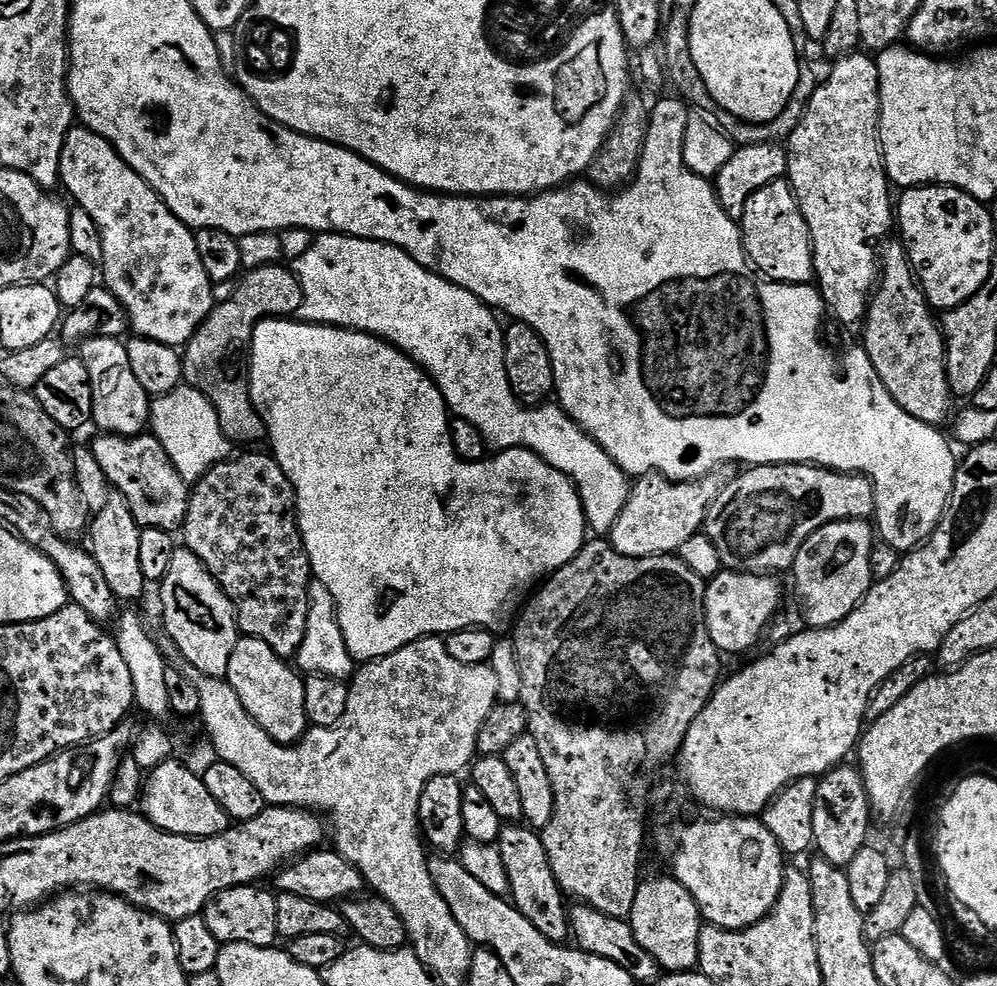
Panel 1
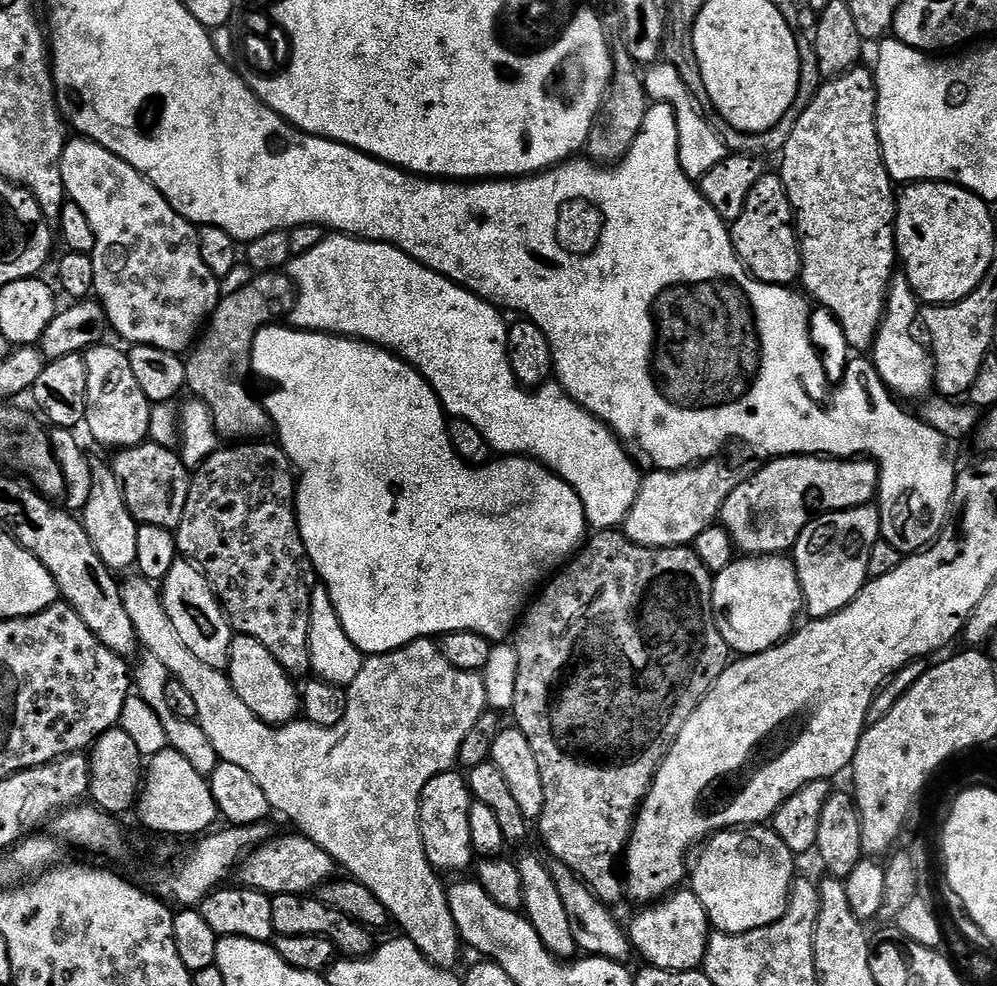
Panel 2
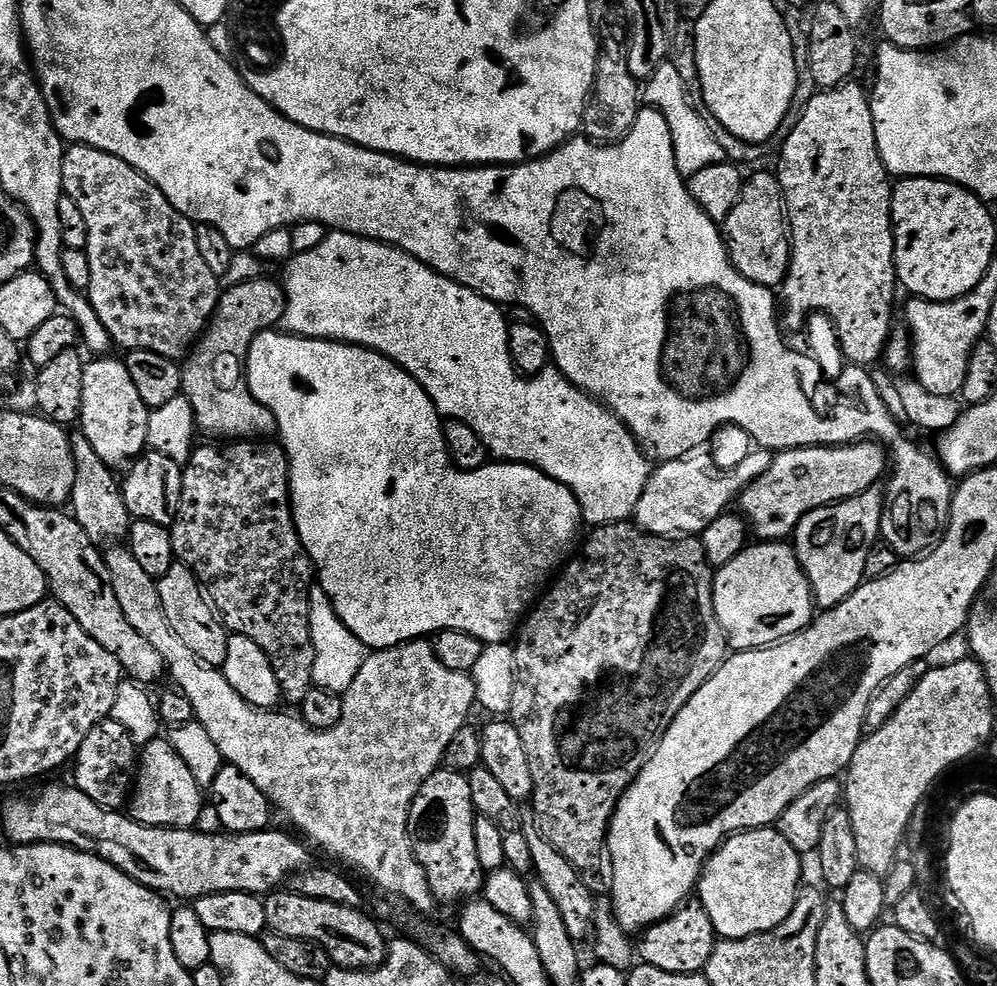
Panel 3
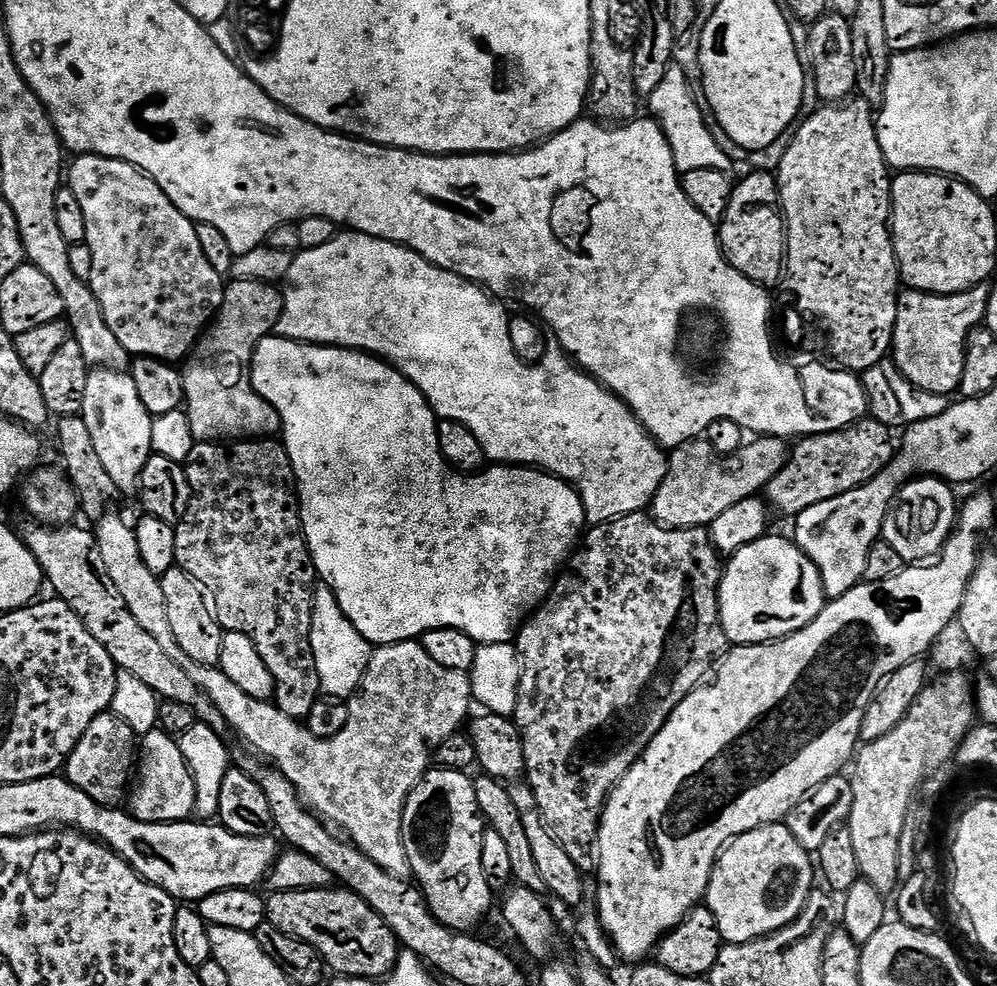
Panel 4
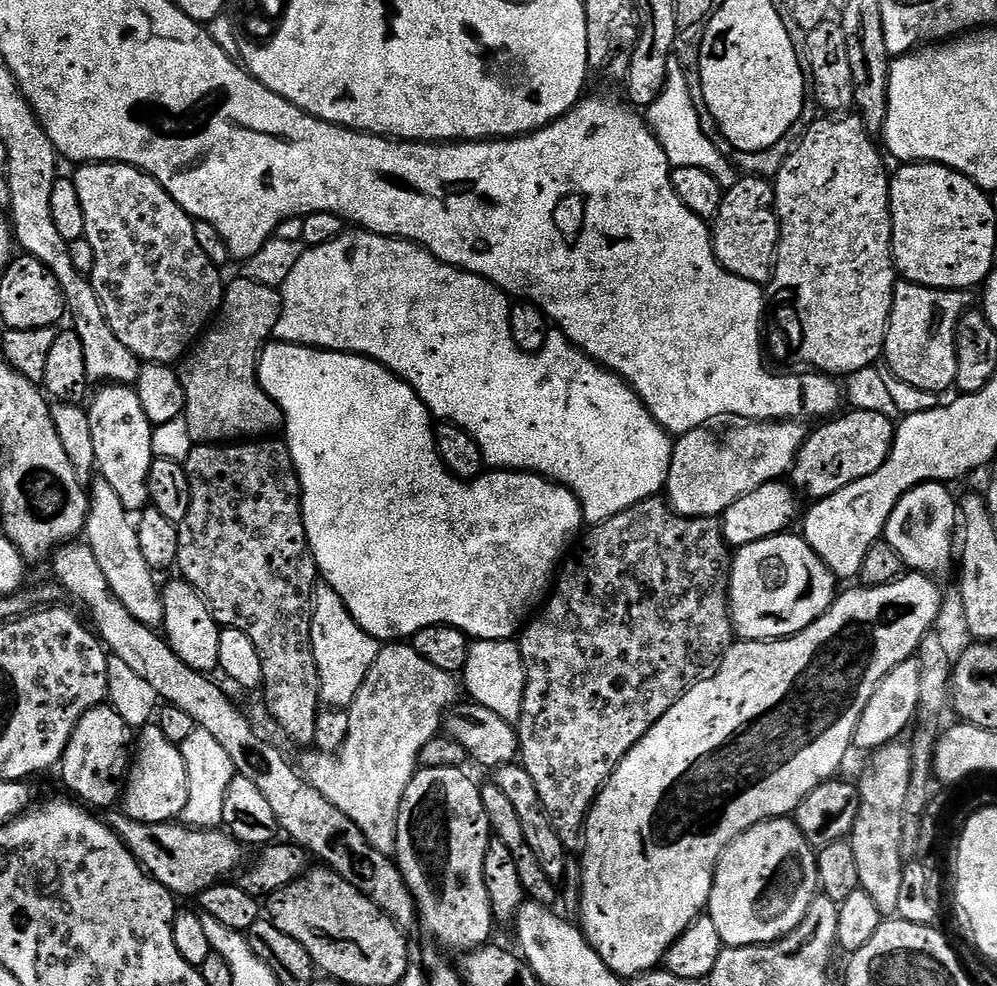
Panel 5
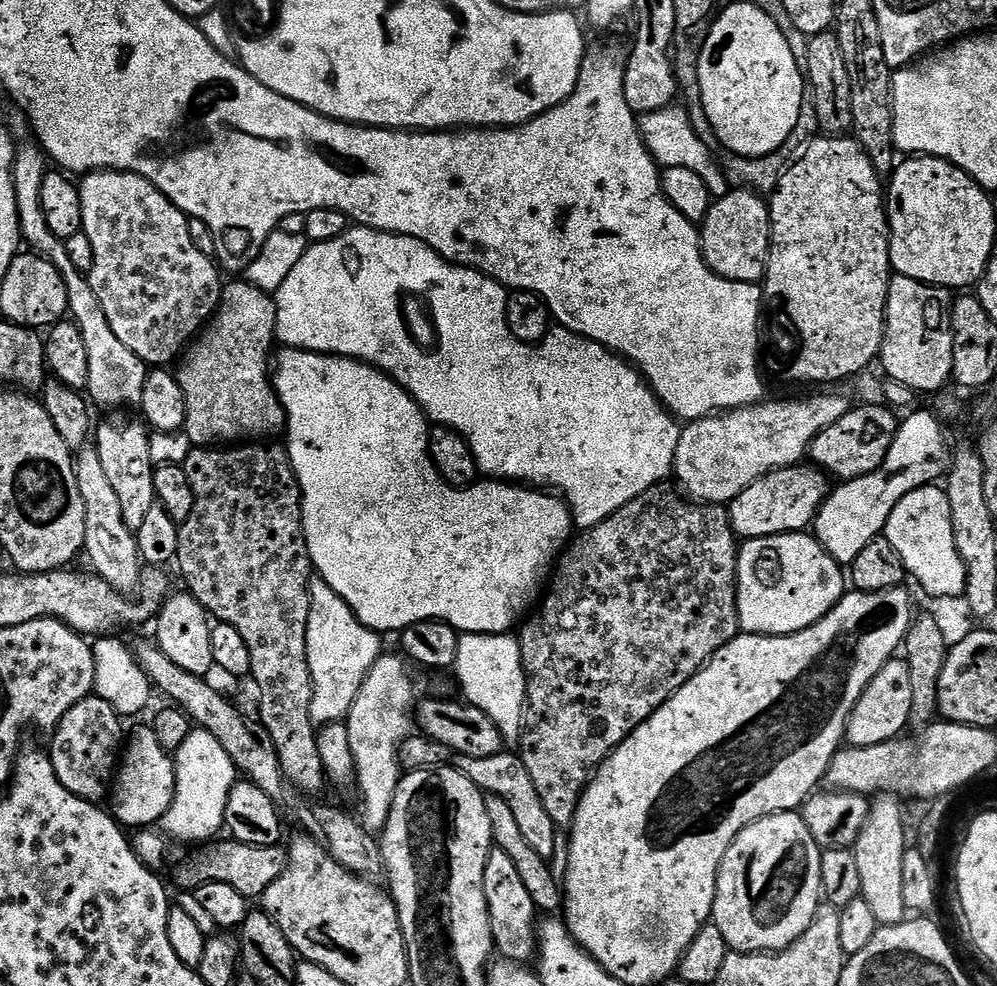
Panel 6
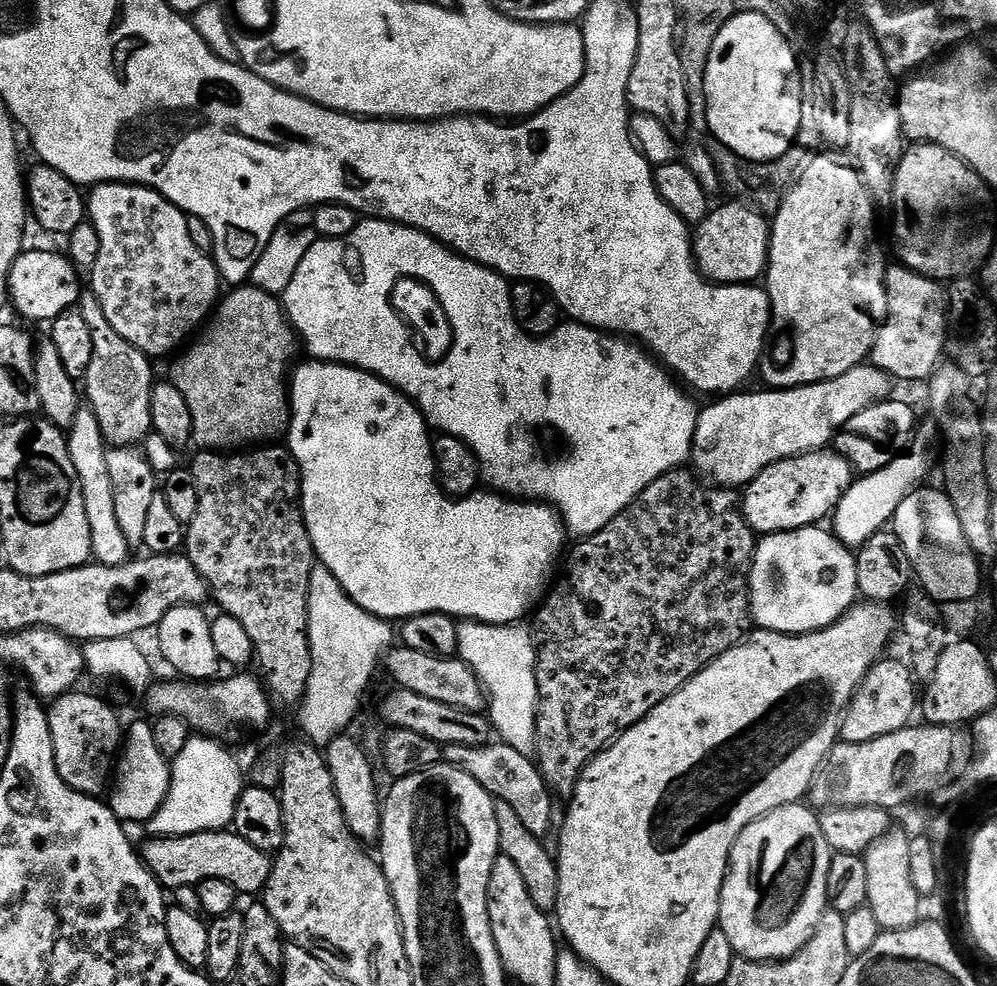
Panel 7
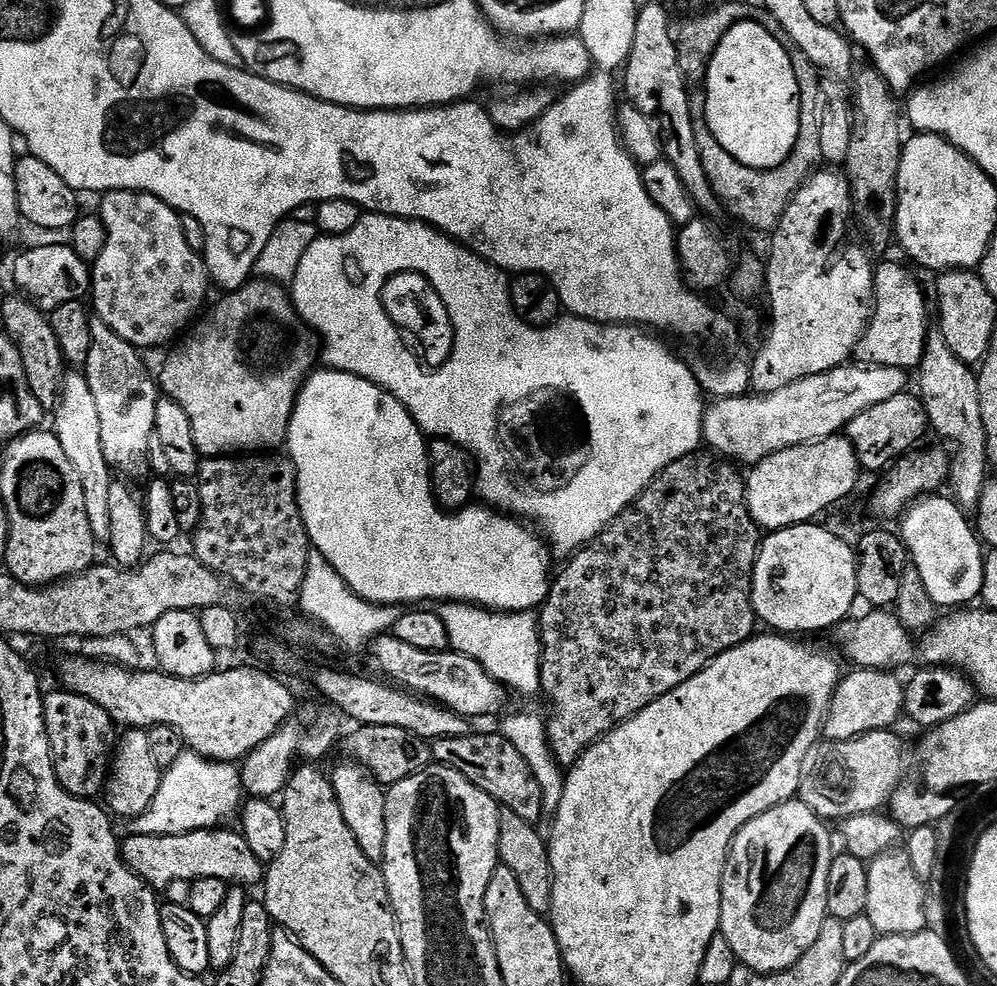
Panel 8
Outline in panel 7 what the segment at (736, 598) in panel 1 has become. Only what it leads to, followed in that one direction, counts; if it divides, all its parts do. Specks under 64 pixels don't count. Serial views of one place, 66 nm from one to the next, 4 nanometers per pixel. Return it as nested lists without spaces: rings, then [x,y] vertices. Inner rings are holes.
[[[824,526],[799,528],[789,532],[769,532],[757,543],[756,552],[752,556],[752,571],[748,573],[748,590],[752,618],[757,629],[766,632],[785,632],[788,636],[801,636],[804,632],[817,632],[823,628],[828,628],[831,624],[837,624],[858,600],[858,570],[856,569],[856,558],[853,549],[846,547]]]

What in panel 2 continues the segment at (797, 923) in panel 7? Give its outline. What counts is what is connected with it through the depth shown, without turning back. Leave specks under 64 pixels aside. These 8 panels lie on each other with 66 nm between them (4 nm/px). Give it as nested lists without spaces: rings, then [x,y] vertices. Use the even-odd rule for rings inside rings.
[[[745,826],[729,828],[715,836],[708,837],[706,843],[699,849],[700,857],[696,865],[690,868],[690,890],[706,906],[708,923],[715,931],[742,934],[750,930],[758,930],[762,926],[770,926],[786,914],[788,897],[792,894],[792,882],[797,875],[797,857],[778,838],[768,826]]]

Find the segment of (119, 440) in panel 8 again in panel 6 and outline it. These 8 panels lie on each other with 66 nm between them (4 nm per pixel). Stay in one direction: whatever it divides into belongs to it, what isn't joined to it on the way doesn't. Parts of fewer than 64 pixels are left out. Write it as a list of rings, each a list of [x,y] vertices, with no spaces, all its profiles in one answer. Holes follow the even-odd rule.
[[[29,138],[15,145],[12,157],[12,181],[18,198],[18,218],[20,219],[20,234],[25,245],[28,244],[33,253],[47,256],[62,274],[66,282],[68,295],[68,311],[71,319],[82,330],[82,339],[86,342],[86,350],[90,350],[90,382],[86,392],[93,405],[101,404],[112,410],[128,410],[131,406],[139,406],[142,402],[142,386],[146,386],[146,378],[150,371],[134,350],[123,344],[114,330],[110,330],[110,322],[106,322],[106,314],[102,314],[102,302],[98,302],[98,294],[90,286],[87,275],[70,262],[70,254],[66,254],[64,241],[57,238],[54,230],[50,230],[46,222],[46,214],[42,214],[42,178],[50,170],[50,161],[43,148],[35,139]]]

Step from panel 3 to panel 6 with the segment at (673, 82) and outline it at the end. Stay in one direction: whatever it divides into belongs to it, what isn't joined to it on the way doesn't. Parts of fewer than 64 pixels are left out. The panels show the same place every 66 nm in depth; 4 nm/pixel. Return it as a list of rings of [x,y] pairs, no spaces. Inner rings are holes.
[[[676,107],[659,108],[653,112],[645,112],[639,117],[640,133],[646,146],[661,169],[670,166],[686,166],[686,170],[694,170],[694,174],[701,175],[714,198],[725,196],[730,190],[730,185],[721,161],[712,157],[711,150],[704,145],[703,138],[696,133],[687,110]]]

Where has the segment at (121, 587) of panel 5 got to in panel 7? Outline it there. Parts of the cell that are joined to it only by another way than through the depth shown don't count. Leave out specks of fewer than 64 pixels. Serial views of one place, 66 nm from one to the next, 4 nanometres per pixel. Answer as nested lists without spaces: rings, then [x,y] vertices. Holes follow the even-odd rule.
[[[82,406],[78,410],[72,427],[67,429],[66,439],[70,450],[70,462],[74,462],[74,470],[82,486],[82,498],[86,502],[86,518],[90,522],[90,542],[95,563],[106,566],[126,564],[130,559],[130,549],[126,536],[118,527],[118,518],[115,517],[113,487],[106,467],[108,448],[98,426],[98,418],[94,418],[91,408]]]

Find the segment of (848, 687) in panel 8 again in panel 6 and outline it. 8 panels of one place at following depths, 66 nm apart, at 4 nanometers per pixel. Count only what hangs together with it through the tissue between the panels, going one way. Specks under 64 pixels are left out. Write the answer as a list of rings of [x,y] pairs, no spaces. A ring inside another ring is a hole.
[[[893,658],[878,670],[878,674],[866,686],[858,706],[848,719],[846,740],[851,747],[878,746],[887,740],[895,740],[909,727],[913,706],[913,683],[910,682],[910,666],[903,658]]]

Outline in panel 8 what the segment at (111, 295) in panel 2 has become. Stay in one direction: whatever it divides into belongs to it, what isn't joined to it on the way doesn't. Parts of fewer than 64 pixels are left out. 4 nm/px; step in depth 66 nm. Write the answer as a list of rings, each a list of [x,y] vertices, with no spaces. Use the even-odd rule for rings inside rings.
[[[109,192],[101,200],[104,201],[98,208],[98,214],[106,226],[106,246],[95,264],[91,265],[90,304],[95,315],[106,322],[118,338],[130,342],[137,350],[156,348],[172,339],[175,341],[181,335],[179,332],[184,327],[187,329],[201,315],[200,307],[210,289],[208,265],[203,255],[186,242],[181,213],[148,192]]]

